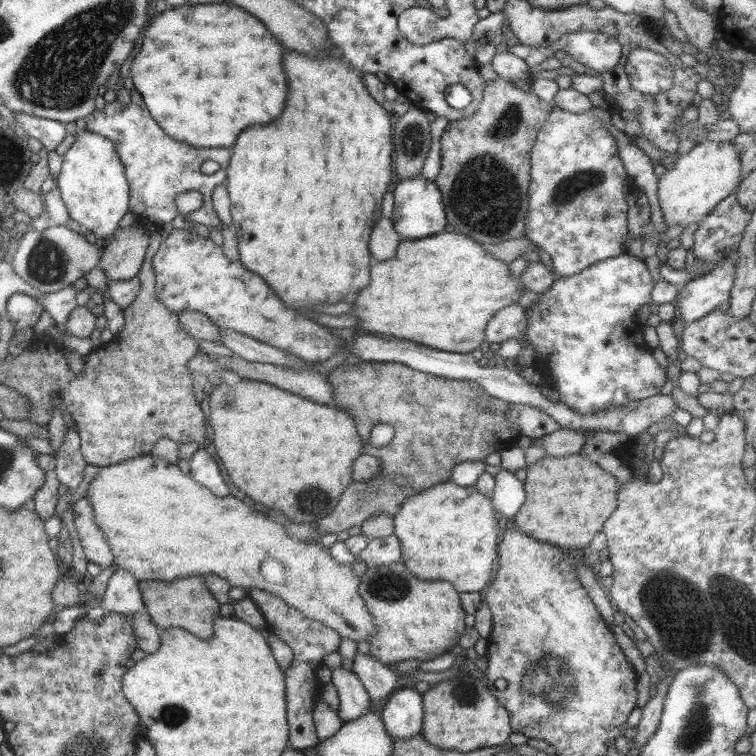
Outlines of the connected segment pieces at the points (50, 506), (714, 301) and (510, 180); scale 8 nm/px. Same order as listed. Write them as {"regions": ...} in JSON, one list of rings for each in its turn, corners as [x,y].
{"regions":[[[[36,453],[35,461],[43,471],[43,484],[35,490],[29,506],[41,520],[45,520],[53,516],[58,498],[57,488],[59,488],[60,482],[55,474],[54,458],[51,455]]],[[[723,260],[705,274],[686,282],[673,302],[681,322],[693,322],[717,310],[722,302],[729,300],[734,280],[735,266]]],[[[498,78],[486,82],[476,112],[469,117],[448,122],[439,139],[440,170],[434,183],[441,194],[447,224],[451,228],[471,237],[480,245],[497,244],[524,237],[524,221],[528,209],[530,151],[551,110],[552,107],[540,100],[532,91],[524,92],[518,83]]]]}

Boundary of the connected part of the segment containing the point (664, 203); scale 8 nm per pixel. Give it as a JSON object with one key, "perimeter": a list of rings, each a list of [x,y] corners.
{"perimeter":[[[703,141],[694,145],[687,154],[679,155],[674,167],[657,178],[657,201],[662,212],[663,223],[686,228],[699,223],[718,202],[738,186],[741,164],[737,147],[731,141]]]}

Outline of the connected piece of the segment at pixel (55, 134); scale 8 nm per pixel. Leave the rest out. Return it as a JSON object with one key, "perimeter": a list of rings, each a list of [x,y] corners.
{"perimeter":[[[15,112],[14,116],[25,136],[37,140],[47,151],[55,151],[66,134],[65,123],[23,115],[22,112]]]}

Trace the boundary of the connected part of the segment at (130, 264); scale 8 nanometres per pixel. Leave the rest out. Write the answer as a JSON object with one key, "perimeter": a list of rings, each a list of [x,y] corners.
{"perimeter":[[[132,226],[117,228],[112,237],[113,241],[101,250],[98,268],[107,280],[129,280],[141,268],[149,236]]]}

